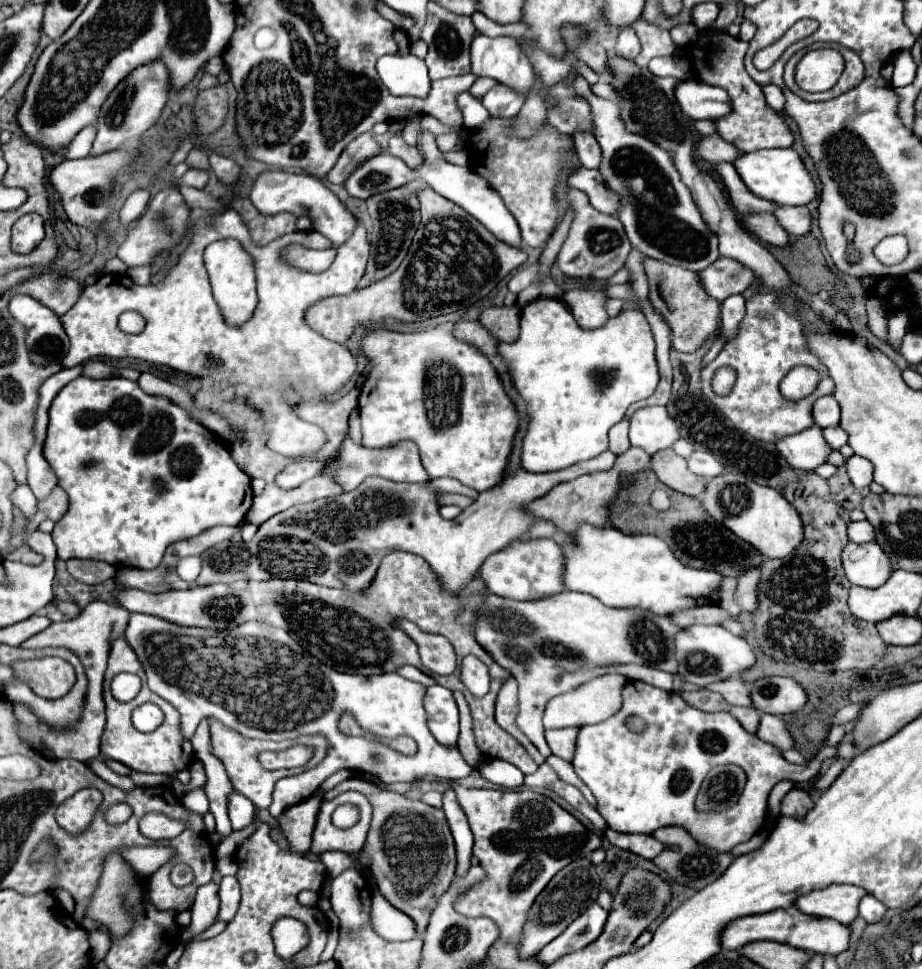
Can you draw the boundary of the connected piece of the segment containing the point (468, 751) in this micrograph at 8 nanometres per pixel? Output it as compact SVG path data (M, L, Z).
M455 692L455 700L457 700L457 706L459 706L459 714L461 714L461 734L459 734L461 754L463 754L465 762L479 768L487 760L487 756L483 754L483 750L479 750L479 746L473 738L473 720L471 720L469 704L467 704L467 700L461 692Z

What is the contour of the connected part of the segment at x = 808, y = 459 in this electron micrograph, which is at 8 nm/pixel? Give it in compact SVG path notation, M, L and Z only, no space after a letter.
M811 426L799 434L779 440L777 450L793 468L809 470L809 472L825 464L829 454L833 452L833 448L825 442L823 430L819 426Z

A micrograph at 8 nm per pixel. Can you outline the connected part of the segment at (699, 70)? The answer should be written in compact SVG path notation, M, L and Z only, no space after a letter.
M707 32L697 42L693 42L687 50L697 78L711 86L725 88L731 96L731 106L733 106L731 114L715 122L719 136L735 144L741 152L755 152L761 148L787 148L793 144L793 132L789 130L785 118L779 112L775 112L771 106L767 106L761 86L753 78L749 78L743 66L747 48L749 48L747 42L737 40L729 34Z

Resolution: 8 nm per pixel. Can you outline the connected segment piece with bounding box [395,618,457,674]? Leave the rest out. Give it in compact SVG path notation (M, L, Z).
M395 618L395 624L405 630L417 644L421 662L433 674L451 674L457 668L457 656L451 642L439 634L425 634L413 622L405 618Z

